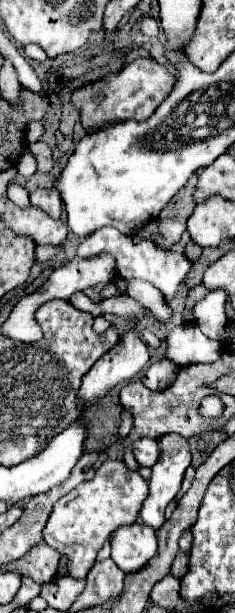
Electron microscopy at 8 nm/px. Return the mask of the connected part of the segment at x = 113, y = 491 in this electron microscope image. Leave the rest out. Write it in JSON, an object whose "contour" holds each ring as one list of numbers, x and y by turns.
{"contour":[[105,460,89,482,83,482,67,496,63,496,53,506,43,537,59,554,67,556,67,576,83,578,91,570,97,552,103,548,111,532,137,520,141,502,145,498,147,480,139,472,131,472,121,460]]}

